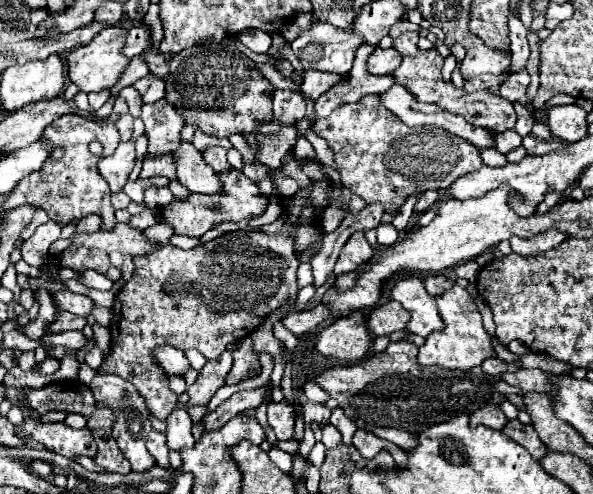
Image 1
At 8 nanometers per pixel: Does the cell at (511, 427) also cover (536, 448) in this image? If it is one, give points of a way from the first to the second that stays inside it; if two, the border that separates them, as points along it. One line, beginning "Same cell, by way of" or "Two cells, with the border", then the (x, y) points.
Same cell, by way of (522, 439)

